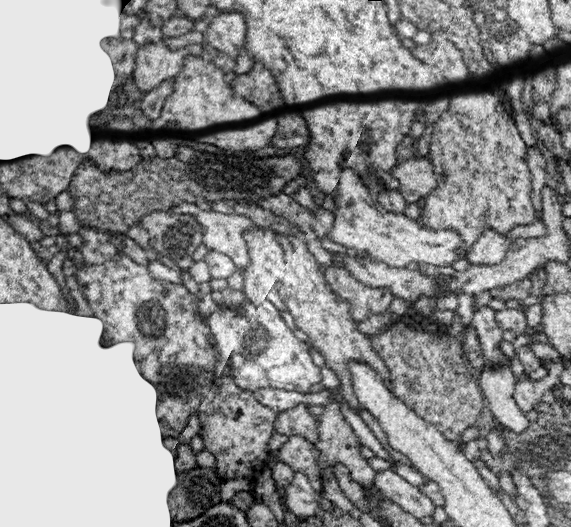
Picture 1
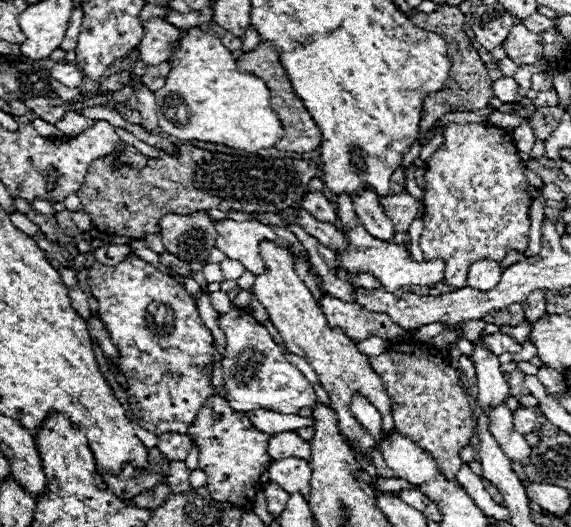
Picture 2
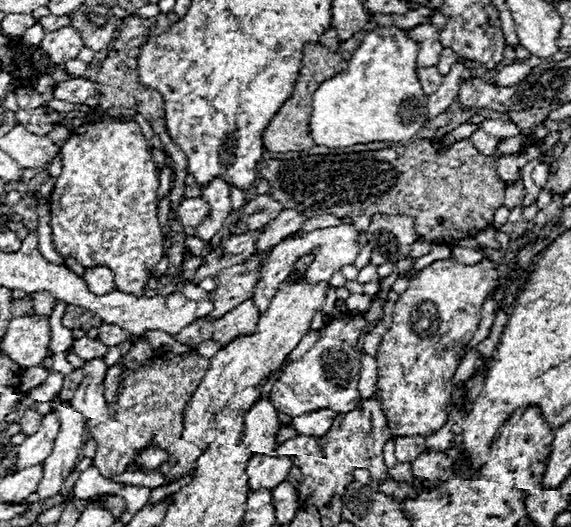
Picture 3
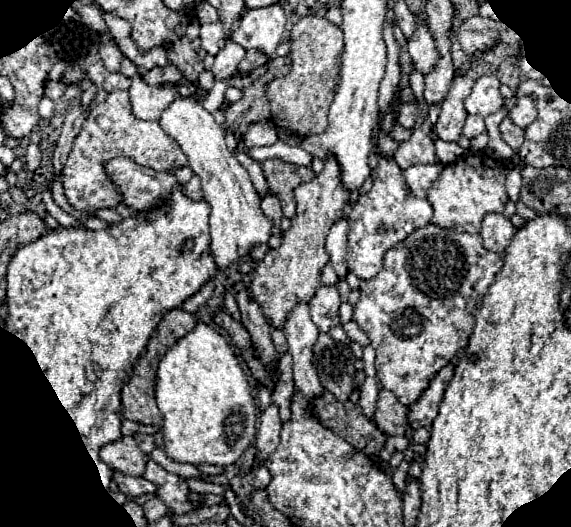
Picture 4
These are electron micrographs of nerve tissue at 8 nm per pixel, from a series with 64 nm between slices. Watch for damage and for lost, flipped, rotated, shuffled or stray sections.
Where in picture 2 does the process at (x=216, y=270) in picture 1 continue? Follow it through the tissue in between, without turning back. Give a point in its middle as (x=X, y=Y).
(x=232, y=270)

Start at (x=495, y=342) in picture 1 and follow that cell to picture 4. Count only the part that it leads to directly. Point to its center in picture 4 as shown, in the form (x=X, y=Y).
(x=226, y=61)

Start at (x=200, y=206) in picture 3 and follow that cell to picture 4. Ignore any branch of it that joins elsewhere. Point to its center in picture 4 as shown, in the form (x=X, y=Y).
(x=143, y=187)

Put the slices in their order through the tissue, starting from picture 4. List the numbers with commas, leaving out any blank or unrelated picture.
4, 1, 2, 3

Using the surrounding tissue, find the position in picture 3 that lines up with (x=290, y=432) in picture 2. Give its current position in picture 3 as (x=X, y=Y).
(x=293, y=435)

